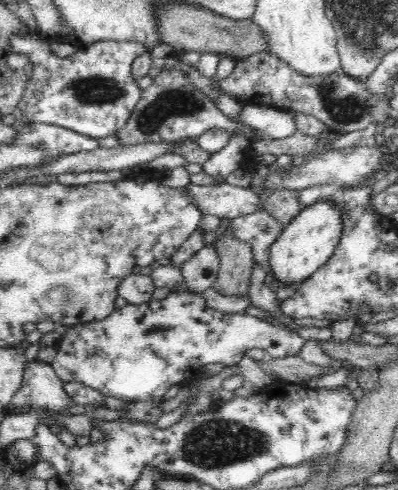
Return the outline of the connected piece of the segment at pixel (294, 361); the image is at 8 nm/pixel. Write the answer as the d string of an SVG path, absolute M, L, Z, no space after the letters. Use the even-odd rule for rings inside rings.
M266 354L257 363L267 375L276 375L278 379L291 384L310 382L317 376L335 372L330 366L311 365L298 355L274 358Z

